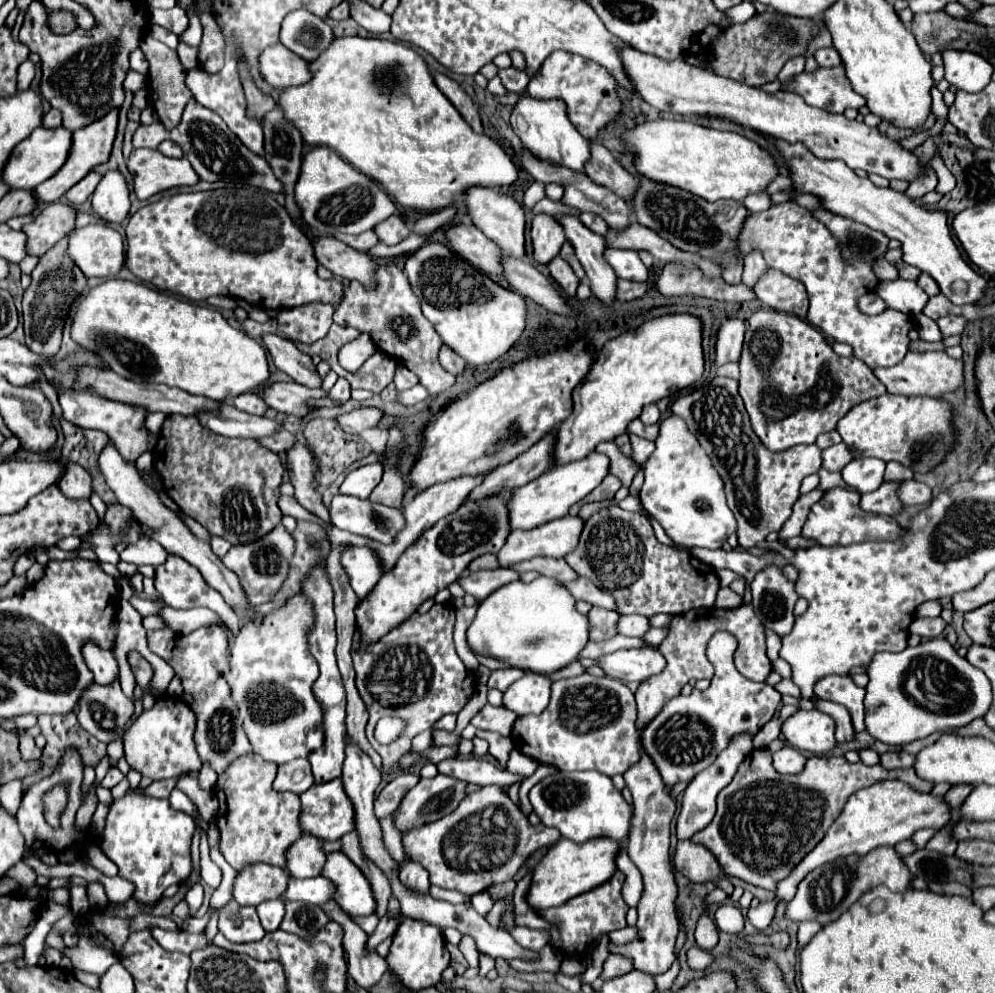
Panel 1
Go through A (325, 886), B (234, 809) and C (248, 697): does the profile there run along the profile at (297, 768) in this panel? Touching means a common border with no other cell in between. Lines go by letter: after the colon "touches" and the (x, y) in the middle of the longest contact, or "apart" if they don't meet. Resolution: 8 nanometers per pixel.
A: apart
B: touches (281, 791)
C: touches (292, 759)

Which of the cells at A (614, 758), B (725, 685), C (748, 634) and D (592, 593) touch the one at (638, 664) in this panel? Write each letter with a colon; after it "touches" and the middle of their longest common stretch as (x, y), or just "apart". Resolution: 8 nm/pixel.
A: touches (614, 678)
B: apart
C: touches (662, 670)
D: apart

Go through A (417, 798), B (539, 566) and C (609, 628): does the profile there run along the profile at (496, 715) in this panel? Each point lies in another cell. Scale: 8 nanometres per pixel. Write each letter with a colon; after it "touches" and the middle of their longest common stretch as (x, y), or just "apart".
A: apart
B: apart
C: apart

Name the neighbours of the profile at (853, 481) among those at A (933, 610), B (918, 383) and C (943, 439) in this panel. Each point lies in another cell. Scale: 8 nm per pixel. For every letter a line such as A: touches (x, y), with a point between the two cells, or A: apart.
A: apart
B: apart
C: touches (871, 457)

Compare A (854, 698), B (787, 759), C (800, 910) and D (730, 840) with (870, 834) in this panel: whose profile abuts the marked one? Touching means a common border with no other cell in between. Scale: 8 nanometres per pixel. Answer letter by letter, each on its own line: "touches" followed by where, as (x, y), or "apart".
A: apart
B: apart
C: touches (834, 860)
D: touches (841, 813)

